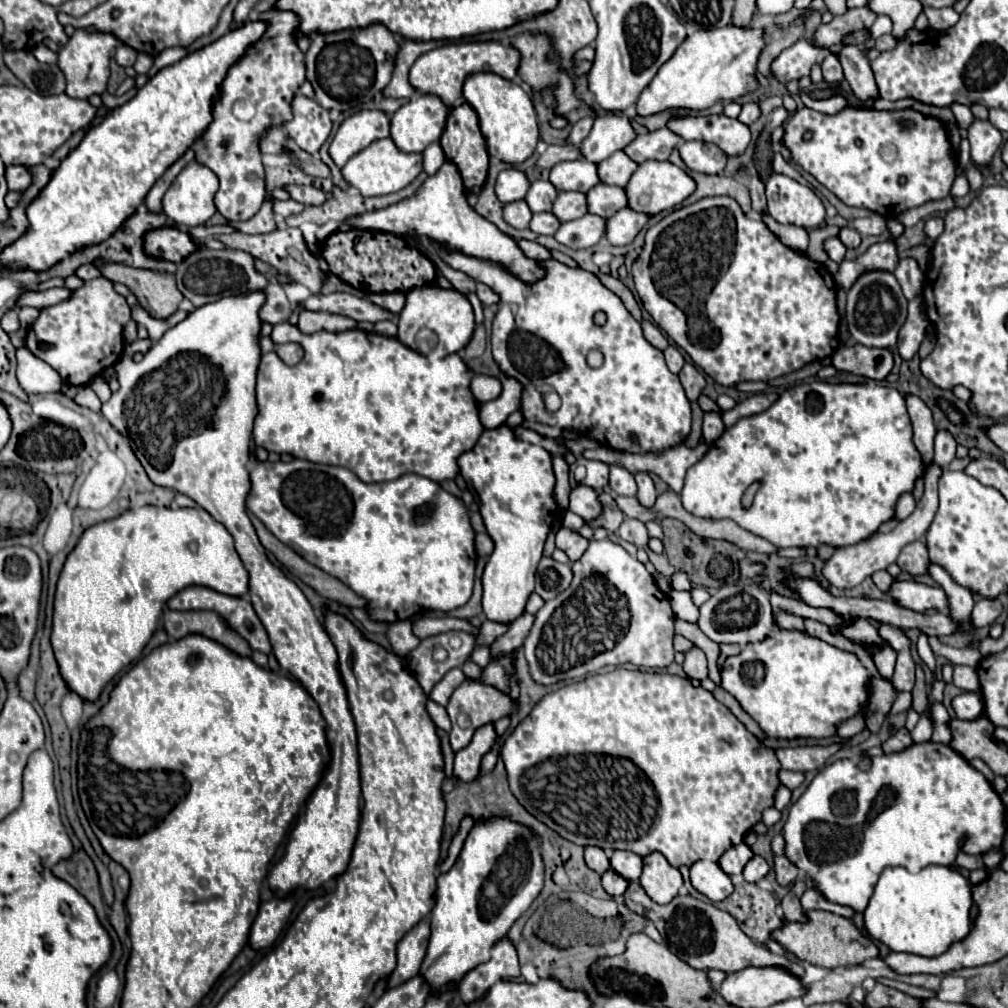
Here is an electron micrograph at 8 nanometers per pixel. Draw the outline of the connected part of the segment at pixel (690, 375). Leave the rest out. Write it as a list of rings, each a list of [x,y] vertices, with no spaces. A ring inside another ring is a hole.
[[[685,363],[685,367],[679,373],[679,379],[683,383],[683,389],[687,393],[687,398],[691,402],[697,401],[701,391],[703,391],[703,387],[706,386],[704,374],[697,370],[696,367],[693,367],[693,365]]]

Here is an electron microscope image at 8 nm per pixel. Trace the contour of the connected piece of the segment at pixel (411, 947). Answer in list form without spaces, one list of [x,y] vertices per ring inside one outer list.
[[[421,921],[399,941],[397,967],[389,975],[389,985],[397,985],[397,981],[405,981],[405,977],[413,977],[413,973],[419,973],[419,967],[427,953],[429,935],[431,935],[429,921]]]

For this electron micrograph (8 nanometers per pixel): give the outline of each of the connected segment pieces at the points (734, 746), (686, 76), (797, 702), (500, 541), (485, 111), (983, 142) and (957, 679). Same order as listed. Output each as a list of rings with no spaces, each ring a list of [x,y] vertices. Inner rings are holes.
[[[613,669],[609,673],[599,673],[593,677],[587,677],[579,683],[565,685],[553,693],[547,693],[531,711],[529,717],[525,717],[519,727],[507,737],[501,757],[507,767],[509,775],[509,787],[513,795],[519,799],[519,803],[539,821],[543,821],[547,827],[557,831],[567,841],[573,841],[581,847],[595,845],[605,849],[621,849],[637,853],[639,857],[645,857],[653,851],[659,851],[673,867],[691,867],[695,861],[707,859],[707,861],[719,861],[719,857],[731,847],[743,843],[743,837],[747,831],[751,831],[759,821],[765,809],[773,807],[775,793],[781,785],[779,771],[781,763],[775,757],[775,751],[767,745],[763,745],[753,733],[747,731],[747,727],[725,707],[719,703],[713,693],[705,691],[701,685],[693,687],[693,683],[687,677],[669,675],[669,673],[649,673],[639,669]]]
[[[727,25],[721,29],[707,29],[691,33],[673,53],[673,57],[661,65],[653,81],[643,89],[637,99],[637,113],[651,115],[669,107],[707,109],[717,101],[735,101],[759,87],[757,61],[765,49],[763,27],[737,27]]]
[[[775,629],[771,635],[767,635],[763,641],[757,641],[757,643],[747,643],[739,655],[733,655],[733,657],[727,657],[725,663],[723,663],[723,669],[721,669],[721,687],[725,691],[729,691],[739,703],[741,707],[759,723],[759,727],[767,733],[767,737],[773,737],[773,739],[823,739],[823,737],[833,737],[837,733],[837,727],[855,717],[859,711],[867,711],[869,709],[869,683],[871,683],[871,675],[869,671],[865,669],[865,665],[857,659],[857,655],[849,653],[849,651],[843,651],[843,649],[837,649],[829,643],[825,643],[823,639],[819,637],[813,637],[805,631],[787,631],[787,629]]]
[[[501,425],[485,429],[475,447],[461,453],[459,469],[469,489],[481,501],[479,511],[495,545],[481,575],[483,613],[489,621],[509,625],[525,613],[527,599],[535,589],[535,573],[543,557],[543,545],[557,511],[551,453],[541,445],[523,443],[509,425]]]
[[[471,73],[463,83],[463,99],[477,111],[481,133],[485,135],[487,149],[493,157],[515,165],[535,151],[539,141],[537,113],[531,97],[519,85],[495,73]]]
[[[973,119],[973,123],[967,129],[967,139],[971,143],[971,159],[977,165],[983,165],[983,173],[989,173],[989,163],[993,159],[993,153],[999,149],[1003,137],[997,127],[991,125],[991,121],[985,119]]]
[[[966,665],[955,666],[953,683],[962,691],[978,691],[980,689],[977,670]]]

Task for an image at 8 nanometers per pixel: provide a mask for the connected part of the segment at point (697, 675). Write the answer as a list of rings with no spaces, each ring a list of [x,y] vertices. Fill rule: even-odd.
[[[691,647],[685,653],[683,669],[685,669],[687,677],[691,677],[691,679],[699,679],[699,681],[705,679],[707,677],[707,659],[705,659],[705,653],[699,647]]]

